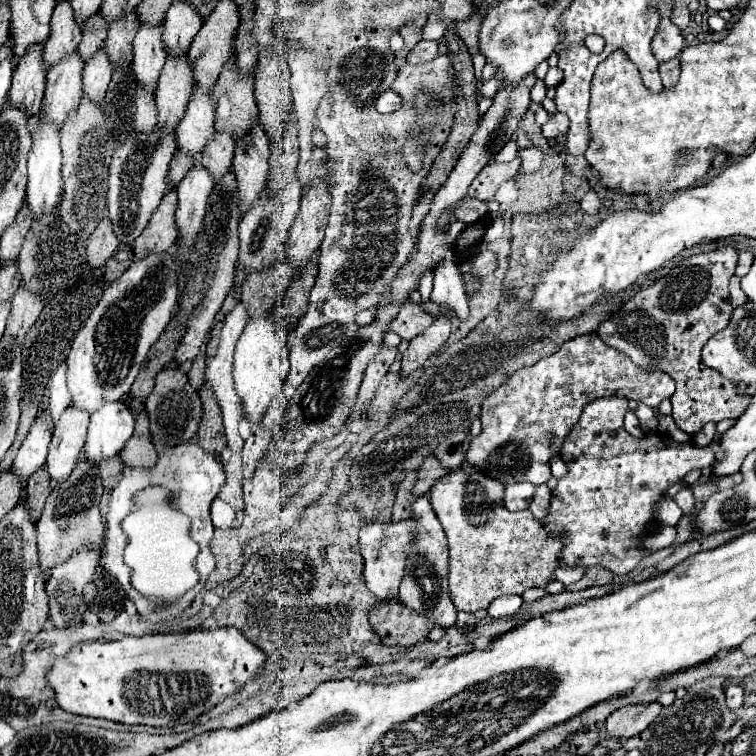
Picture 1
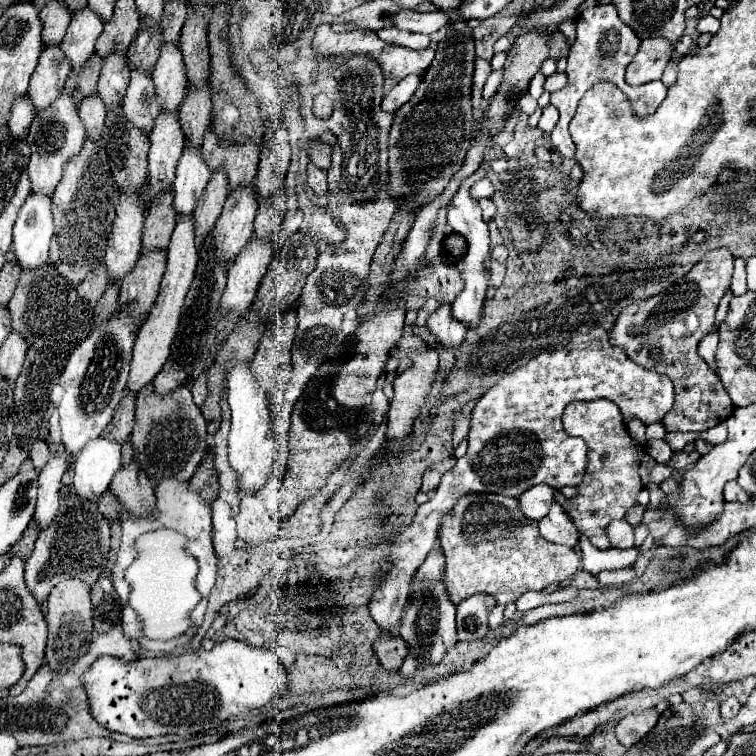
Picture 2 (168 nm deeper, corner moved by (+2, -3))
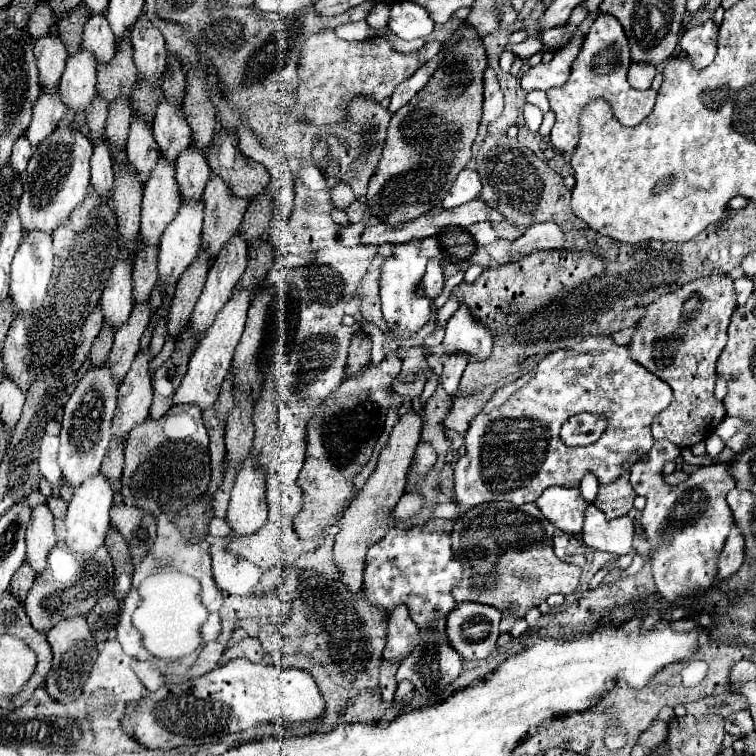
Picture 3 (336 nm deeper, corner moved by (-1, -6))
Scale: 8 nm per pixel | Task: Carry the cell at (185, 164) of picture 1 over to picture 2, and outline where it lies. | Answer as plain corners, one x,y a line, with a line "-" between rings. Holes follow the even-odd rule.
168,188
168,192
162,192
152,200
152,206
144,222
142,250
166,248
174,224
176,224
176,210
172,208
172,188

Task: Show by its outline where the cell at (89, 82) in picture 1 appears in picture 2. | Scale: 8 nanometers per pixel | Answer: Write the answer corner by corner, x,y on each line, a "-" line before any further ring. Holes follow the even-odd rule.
98,94
84,96
78,108
78,114
80,114
80,120
84,122
88,136
92,136
94,140
100,140
104,130
104,118
106,118
106,104
100,100
100,96

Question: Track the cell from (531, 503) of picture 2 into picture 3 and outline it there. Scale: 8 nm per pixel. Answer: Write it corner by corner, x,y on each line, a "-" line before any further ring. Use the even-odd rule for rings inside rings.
549,487
535,503
543,515
561,531
569,535
579,535
583,527
583,517
591,505
579,489

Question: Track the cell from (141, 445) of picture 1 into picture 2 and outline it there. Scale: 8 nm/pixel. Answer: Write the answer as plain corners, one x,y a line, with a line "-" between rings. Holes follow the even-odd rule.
136,458
130,460
130,464
122,466
112,484
110,490
118,496
118,500
136,516
156,516
154,508
154,486
140,472
140,464
136,464

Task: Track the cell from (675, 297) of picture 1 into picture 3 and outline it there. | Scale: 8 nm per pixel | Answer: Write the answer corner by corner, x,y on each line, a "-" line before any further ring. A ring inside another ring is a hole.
717,273
709,277
695,279
681,289
663,295
659,301
651,303
645,317
639,321
637,331
633,335
633,341
629,345
629,351
637,363
641,363
645,369
649,369
653,375
657,375
661,381
665,381
673,391
673,401
667,409
663,409
651,423
651,435
655,441
667,439
677,447
693,447
697,441
703,441
711,437
725,417
725,407
721,401
715,399
713,387
717,381
715,367
717,359
727,345
727,327
729,319
735,311
735,289
733,279
729,275

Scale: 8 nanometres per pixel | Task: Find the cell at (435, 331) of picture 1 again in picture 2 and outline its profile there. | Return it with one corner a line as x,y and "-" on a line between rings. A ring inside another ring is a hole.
428,346
416,354
412,366
394,378
394,398
388,410
388,438
404,438
410,434
414,418
418,416
424,400
434,382
438,368
438,350

